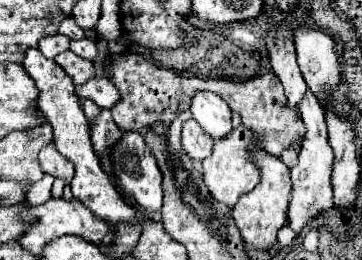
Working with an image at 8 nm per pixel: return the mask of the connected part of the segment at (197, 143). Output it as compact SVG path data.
M194 118L184 124L182 148L194 162L202 162L204 158L208 158L212 154L212 146L214 146L214 140Z

